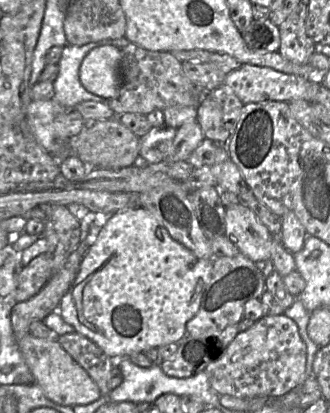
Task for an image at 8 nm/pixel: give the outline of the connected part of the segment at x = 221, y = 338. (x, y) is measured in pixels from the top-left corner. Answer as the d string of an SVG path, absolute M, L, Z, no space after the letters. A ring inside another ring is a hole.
M238 324L228 325L216 333L203 333L199 336L185 334L178 341L178 350L164 360L160 366L171 377L188 378L205 369L215 360L239 333Z

